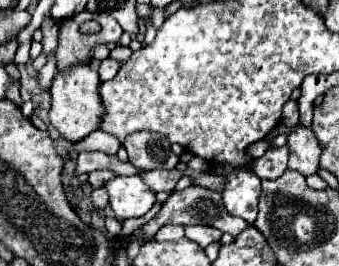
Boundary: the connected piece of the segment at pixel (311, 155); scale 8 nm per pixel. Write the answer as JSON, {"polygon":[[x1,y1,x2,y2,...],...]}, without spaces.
{"polygon":[[299,123,293,129,285,127,283,133,287,135,287,145,289,145,289,169,299,171,305,177,317,173,321,147,311,127,305,127]]}

